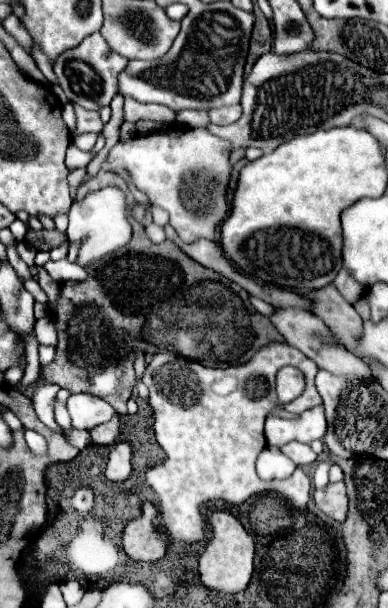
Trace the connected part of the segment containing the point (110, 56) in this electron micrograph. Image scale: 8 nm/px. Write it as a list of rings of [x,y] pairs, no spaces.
[[[96,32],[84,38],[76,48],[60,54],[54,64],[54,74],[58,76],[58,84],[72,104],[78,104],[86,110],[98,110],[102,106],[108,106],[110,100],[118,94],[118,74],[126,68],[126,64],[128,60],[112,52],[104,38]]]

